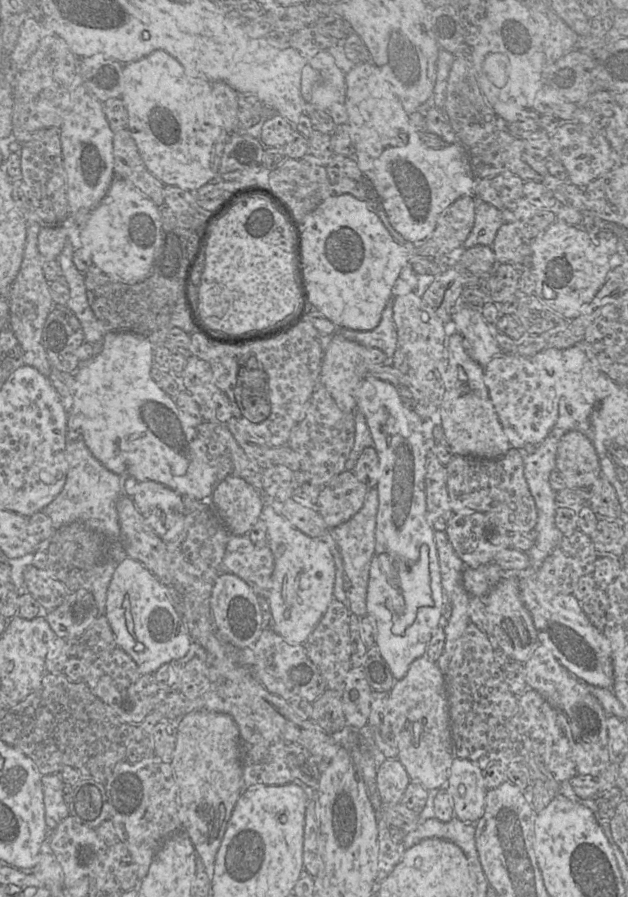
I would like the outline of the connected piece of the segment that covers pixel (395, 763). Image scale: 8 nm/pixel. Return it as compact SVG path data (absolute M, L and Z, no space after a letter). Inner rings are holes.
M385 759L377 769L377 790L382 804L401 803L410 782L405 768L398 759Z

